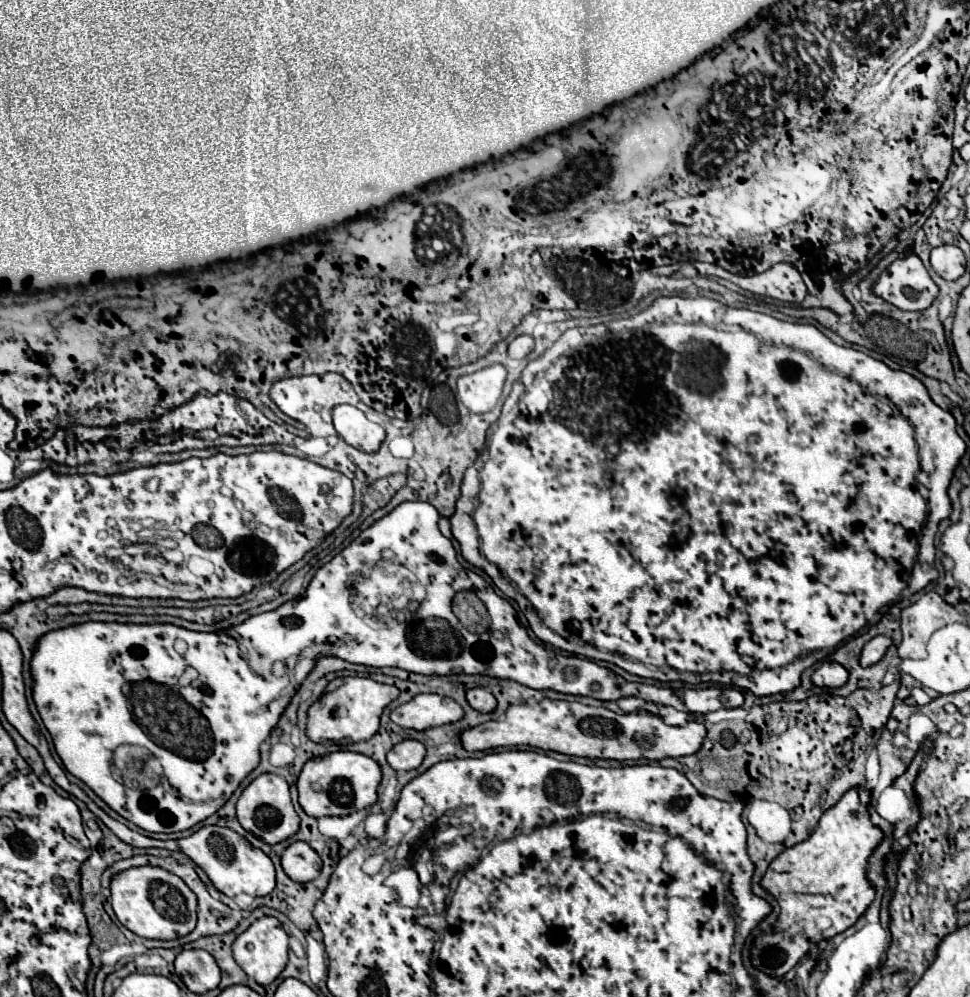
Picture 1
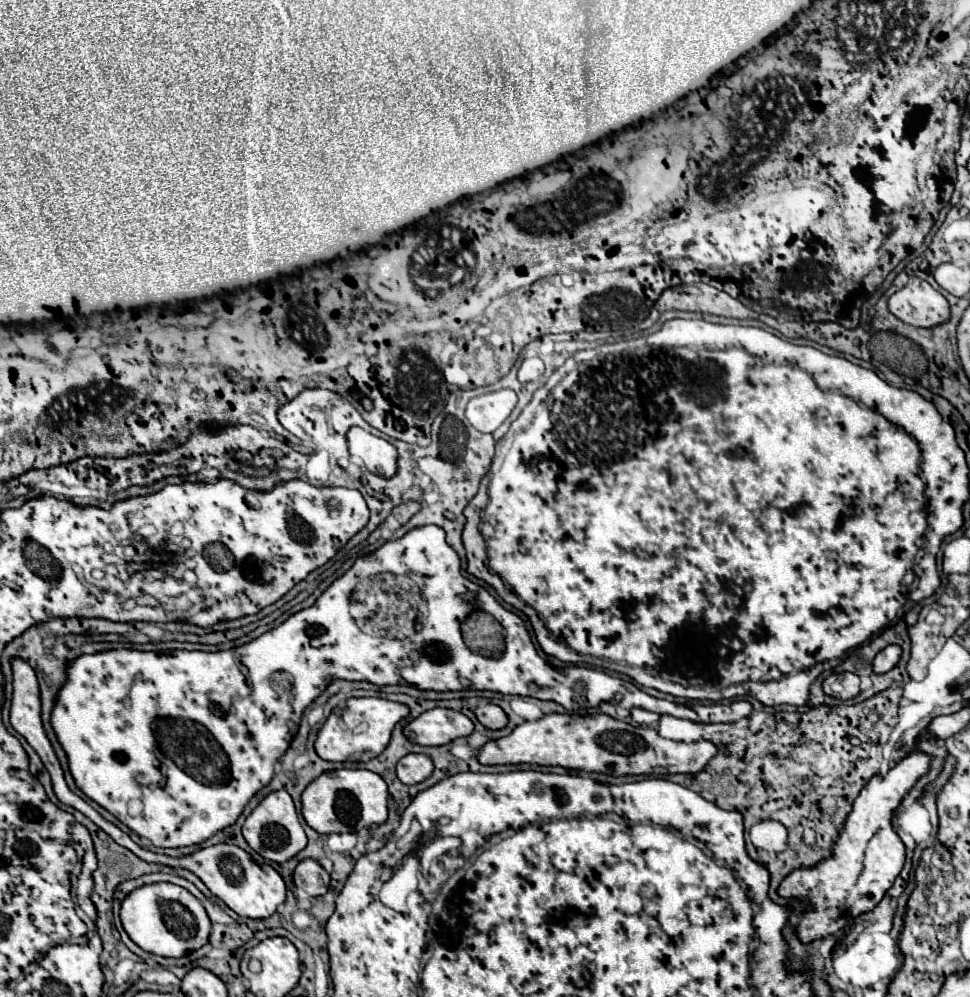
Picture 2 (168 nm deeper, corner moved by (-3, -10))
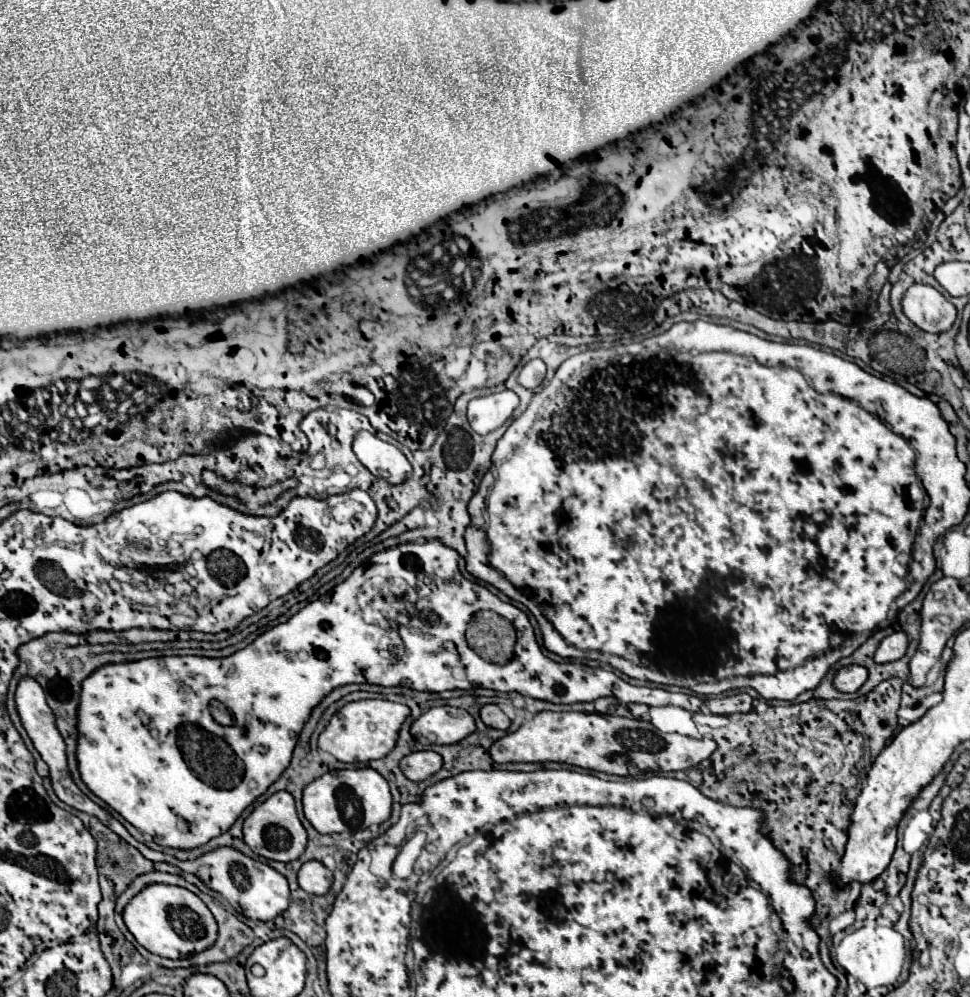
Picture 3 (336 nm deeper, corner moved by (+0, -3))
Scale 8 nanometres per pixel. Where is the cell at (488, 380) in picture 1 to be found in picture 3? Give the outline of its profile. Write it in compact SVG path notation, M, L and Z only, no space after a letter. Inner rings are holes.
M504 390L498 394L474 398L468 404L468 422L474 432L486 436L500 428L512 412L518 408L520 400L512 390Z

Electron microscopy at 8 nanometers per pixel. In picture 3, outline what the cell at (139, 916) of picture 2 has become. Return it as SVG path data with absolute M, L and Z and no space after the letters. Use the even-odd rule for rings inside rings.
M152 884L124 908L124 922L132 936L152 954L164 958L188 958L210 948L218 938L218 926L208 906L190 890L180 886Z

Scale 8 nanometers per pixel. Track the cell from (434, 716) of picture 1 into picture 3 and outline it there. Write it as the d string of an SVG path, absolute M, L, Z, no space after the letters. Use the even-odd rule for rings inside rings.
M452 706L430 708L410 728L412 736L424 746L456 744L470 736L474 730L474 718L466 710Z

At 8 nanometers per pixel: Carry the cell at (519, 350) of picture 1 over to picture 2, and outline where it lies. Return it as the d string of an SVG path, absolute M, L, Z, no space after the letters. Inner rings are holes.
M525 357L521 361L517 377L519 377L519 381L535 381L543 375L543 371L545 371L545 365L539 357Z

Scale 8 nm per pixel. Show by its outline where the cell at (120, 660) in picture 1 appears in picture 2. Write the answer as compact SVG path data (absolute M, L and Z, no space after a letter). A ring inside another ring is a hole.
M423 525L423 527L415 527L411 531L407 531L401 539L395 541L387 541L383 543L377 551L369 553L367 557L359 557L353 567L341 575L337 581L331 583L331 587L327 587L321 597L307 609L303 609L295 615L291 615L285 623L281 623L279 627L263 633L261 637L253 639L247 645L241 645L237 649L229 649L229 651L185 651L185 649L177 649L177 651L167 651L167 653L155 653L155 651L137 651L137 649L107 649L107 651L99 651L99 653L91 653L91 655L81 655L73 661L69 661L69 681L65 681L65 685L61 685L61 693L57 693L57 705L53 705L53 717L51 717L51 725L53 731L61 743L61 747L67 753L67 761L69 761L69 771L77 783L77 787L95 803L99 803L103 809L107 809L111 815L115 815L123 825L127 825L133 833L137 833L139 837L149 839L153 845L157 847L185 847L185 845L197 845L207 841L213 833L233 825L237 821L237 817L241 815L243 807L247 805L247 801L261 789L265 787L271 777L273 777L273 763L281 759L281 755L287 751L295 729L299 727L301 721L301 713L307 705L313 703L315 697L319 697L323 693L323 689L333 681L333 679L349 679L349 681L369 681L375 685L397 685L397 683L409 683L415 685L419 689L433 689L433 691L461 691L461 689L487 689L487 691L497 691L503 695L529 695L535 699L547 699L547 701L555 701L559 705L563 705L567 711L577 711L577 709L589 709L589 707L597 707L603 701L613 701L615 705L621 705L625 709L633 709L633 707L641 707L659 715L673 715L673 717L681 717L681 719L689 719L689 721L697 721L697 723L731 723L737 719L743 719L751 713L751 703L749 701L729 701L729 703L711 703L711 705L701 705L701 703L693 703L693 709L681 703L673 703L667 699L655 699L647 693L643 693L641 689L637 689L633 683L629 683L629 689L625 687L625 683L617 677L607 675L605 671L597 671L597 669L587 669L587 667L565 667L563 673L555 667L551 667L543 657L539 657L539 653L535 651L535 645L531 643L531 637L525 629L525 623L521 621L521 617L517 617L515 613L503 609L495 597L491 597L491 593L475 583L471 583L469 579L465 579L461 575L461 565L459 565L459 555L447 545L445 541L445 531L437 525ZM375 573L395 573L395 575L407 575L411 577L423 591L427 603L429 603L429 615L427 615L427 623L423 625L423 629L407 639L389 639L389 637L371 637L361 633L361 629L357 627L355 619L349 613L349 597L351 591L355 589L355 585L359 581L380 581L375 580ZM473 609L483 609L485 613L491 613L493 617L497 617L497 621L503 625L505 629L505 651L499 659L493 657L477 657L475 653L469 653L469 649L465 649L465 643L461 641L461 631L459 625L461 621L473 611ZM131 799L139 799L143 803L139 813L129 813L129 803Z

